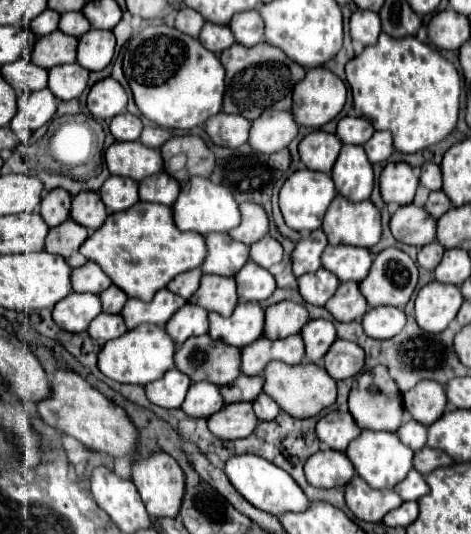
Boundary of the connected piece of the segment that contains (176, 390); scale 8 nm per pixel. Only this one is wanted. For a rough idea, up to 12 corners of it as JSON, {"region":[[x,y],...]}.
{"region":[[177,369],[145,385],[151,403],[181,407],[191,381]]}

